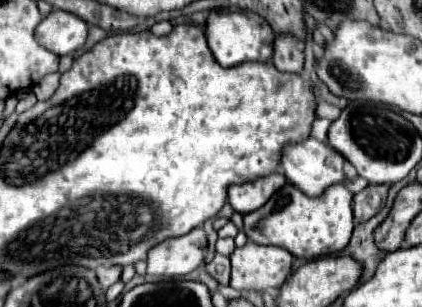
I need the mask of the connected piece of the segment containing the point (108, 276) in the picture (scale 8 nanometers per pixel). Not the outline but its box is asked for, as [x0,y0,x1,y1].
[95,266,121,290]

